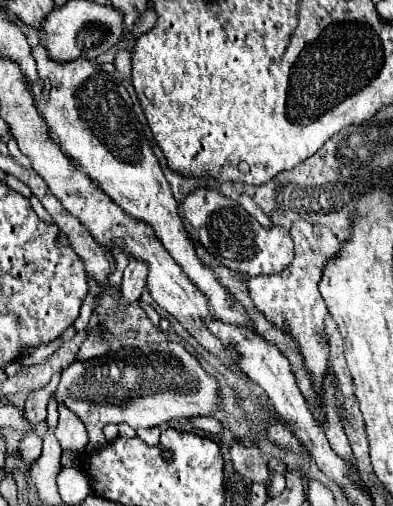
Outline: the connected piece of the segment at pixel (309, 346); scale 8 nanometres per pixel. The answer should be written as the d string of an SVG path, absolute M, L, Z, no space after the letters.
M297 220L291 226L291 236L295 242L295 260L291 262L291 266L287 266L279 274L261 274L261 276L249 278L247 290L249 290L249 298L253 300L255 308L269 322L273 322L273 326L277 326L279 330L285 330L297 342L299 354L303 354L307 372L313 378L313 390L317 392L317 400L313 404L309 404L309 410L311 410L313 418L321 426L325 426L325 412L321 410L319 390L321 390L321 380L323 380L323 374L325 374L327 362L329 362L329 346L327 346L327 340L319 338L319 332L323 332L325 318L329 312L323 302L323 296L319 294L319 280L323 276L325 262L331 258L331 254L335 254L339 250L339 240L325 226L303 222L303 220Z

